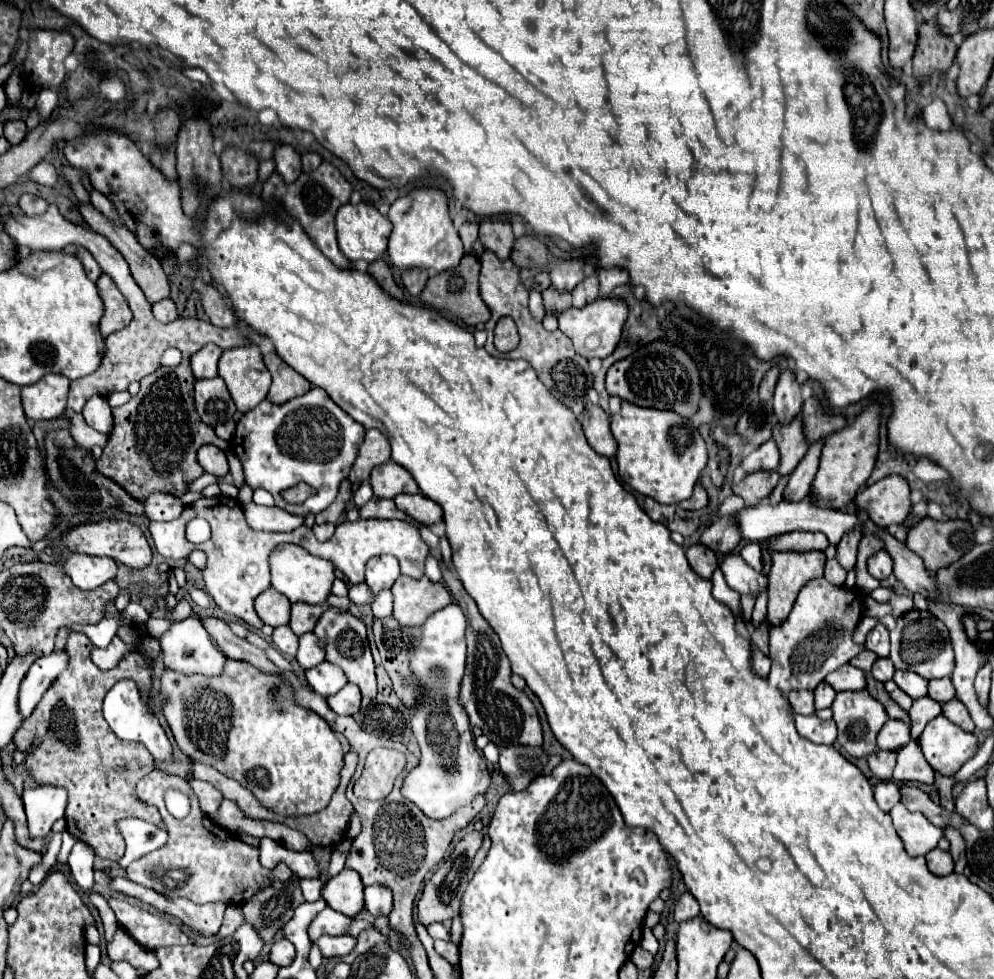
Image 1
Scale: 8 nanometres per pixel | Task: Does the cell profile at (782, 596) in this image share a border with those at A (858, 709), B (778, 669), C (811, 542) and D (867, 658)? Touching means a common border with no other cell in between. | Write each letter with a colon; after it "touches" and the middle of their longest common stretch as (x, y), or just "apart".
A: apart
B: touches (796, 599)
C: touches (797, 551)
D: apart

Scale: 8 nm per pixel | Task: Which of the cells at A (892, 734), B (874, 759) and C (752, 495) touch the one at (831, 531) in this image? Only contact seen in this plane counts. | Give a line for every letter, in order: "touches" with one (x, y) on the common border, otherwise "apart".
A: apart
B: apart
C: touches (757, 505)

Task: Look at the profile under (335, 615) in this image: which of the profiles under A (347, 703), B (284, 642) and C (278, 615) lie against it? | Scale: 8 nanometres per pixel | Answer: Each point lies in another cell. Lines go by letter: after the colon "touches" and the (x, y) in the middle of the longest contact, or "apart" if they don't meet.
A: touches (356, 686)
B: apart
C: apart

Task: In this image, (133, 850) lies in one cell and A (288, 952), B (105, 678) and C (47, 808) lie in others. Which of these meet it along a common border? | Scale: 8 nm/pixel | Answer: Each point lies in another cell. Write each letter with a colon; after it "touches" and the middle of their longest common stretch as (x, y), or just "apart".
A: apart
B: touches (141, 819)
C: apart

